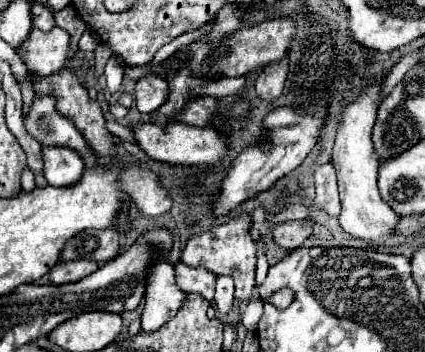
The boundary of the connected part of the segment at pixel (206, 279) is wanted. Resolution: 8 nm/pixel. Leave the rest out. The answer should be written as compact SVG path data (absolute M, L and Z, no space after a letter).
M184 263L174 265L176 283L184 293L200 293L208 301L214 301L216 275L204 267L188 267Z

